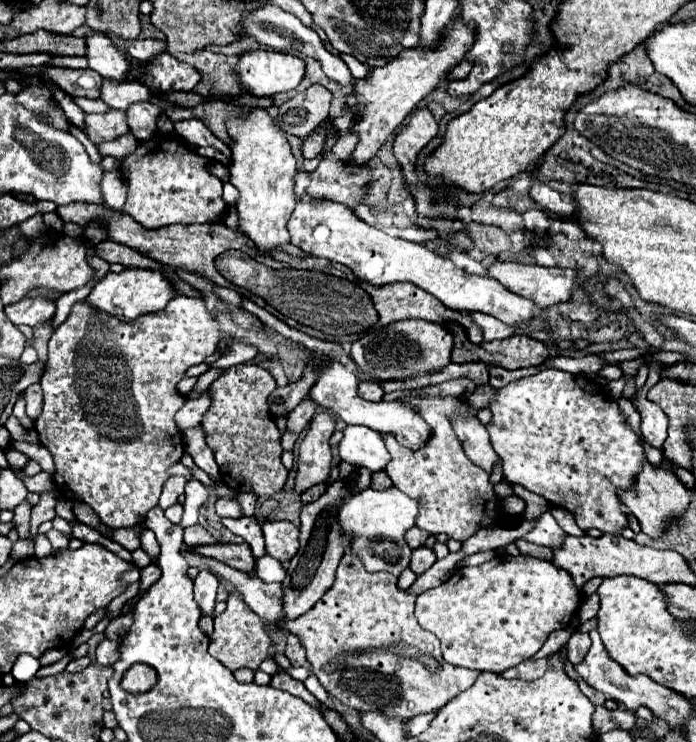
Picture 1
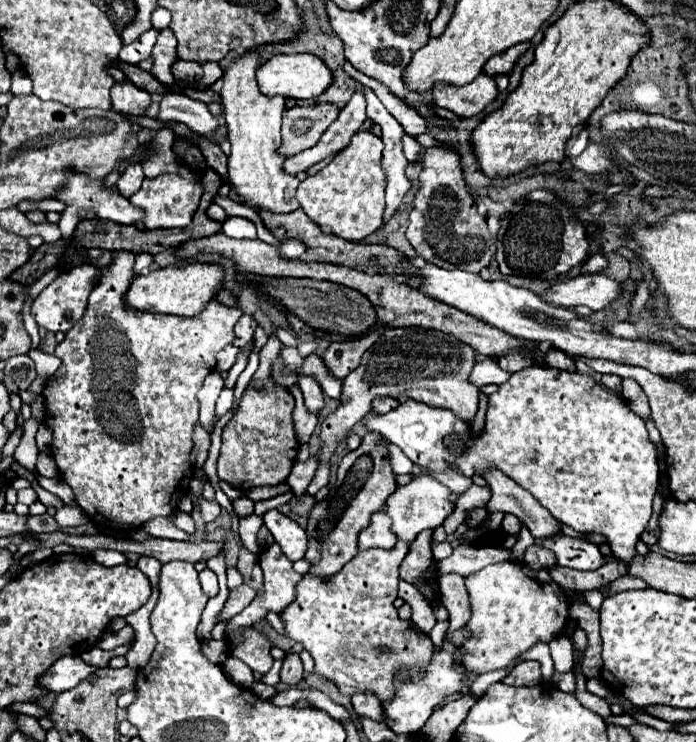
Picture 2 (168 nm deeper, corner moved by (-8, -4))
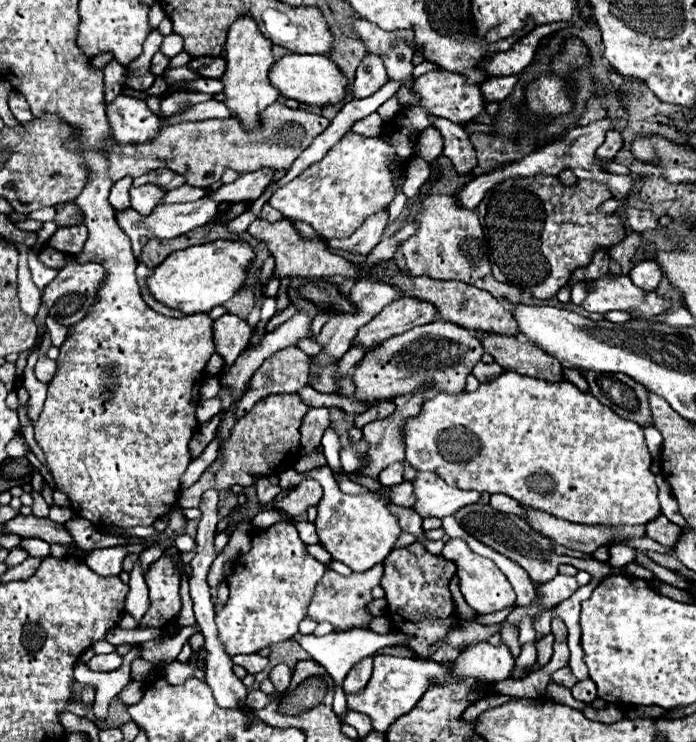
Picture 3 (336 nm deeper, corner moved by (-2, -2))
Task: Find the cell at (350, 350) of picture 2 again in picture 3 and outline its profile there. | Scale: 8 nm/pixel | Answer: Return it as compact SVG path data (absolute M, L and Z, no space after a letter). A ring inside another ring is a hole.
M402 295L400 299L396 299L396 301L392 301L388 307L384 307L368 325L364 325L364 327L358 331L354 343L362 343L362 345L366 345L366 349L370 349L370 345L374 345L376 341L386 341L388 337L400 335L400 333L404 333L404 331L416 327L416 325L432 323L432 321L436 319L436 313L438 313L438 311L436 311L436 307L434 307L432 303L420 301L420 299L416 299L416 297L406 297L406 295Z

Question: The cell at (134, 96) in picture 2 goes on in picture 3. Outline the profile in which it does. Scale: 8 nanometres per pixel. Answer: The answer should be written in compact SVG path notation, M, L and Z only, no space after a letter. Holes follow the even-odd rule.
M120 95L108 107L106 115L116 143L146 143L154 141L162 129L162 121L142 99Z

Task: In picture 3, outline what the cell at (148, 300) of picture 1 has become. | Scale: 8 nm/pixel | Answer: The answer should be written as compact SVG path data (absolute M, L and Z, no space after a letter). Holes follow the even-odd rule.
M218 239L170 253L162 265L148 277L148 289L160 303L186 315L208 313L216 305L224 305L246 283L246 273L254 261L254 249L244 241Z

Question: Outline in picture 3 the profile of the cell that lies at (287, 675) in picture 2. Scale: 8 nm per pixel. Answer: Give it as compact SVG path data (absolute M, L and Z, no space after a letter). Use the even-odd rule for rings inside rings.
M276 665L276 667L272 667L268 679L272 681L276 693L280 695L280 693L284 693L284 691L288 689L290 679L292 679L292 671L290 671L290 667L286 667L286 665Z

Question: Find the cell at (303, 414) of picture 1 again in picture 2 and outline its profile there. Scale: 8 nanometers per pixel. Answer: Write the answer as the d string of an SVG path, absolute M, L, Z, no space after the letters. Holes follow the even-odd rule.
M300 377L298 385L304 395L306 409L310 413L320 413L324 409L324 393L322 393L322 387L318 385L318 381L312 377Z

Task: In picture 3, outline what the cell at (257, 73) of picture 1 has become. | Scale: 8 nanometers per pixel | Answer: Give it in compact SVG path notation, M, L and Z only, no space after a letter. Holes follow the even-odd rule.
M294 53L284 55L274 63L270 71L270 81L274 87L278 87L278 91L284 97L296 99L298 103L310 107L326 107L340 103L346 97L346 85L348 85L346 75L326 55L294 55Z

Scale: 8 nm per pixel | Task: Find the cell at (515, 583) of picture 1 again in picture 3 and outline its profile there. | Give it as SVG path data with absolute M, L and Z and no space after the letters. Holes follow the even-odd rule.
M448 539L444 543L442 555L456 565L456 575L458 575L460 591L462 591L466 603L474 611L478 611L480 615L484 615L484 613L494 613L498 609L514 605L516 595L514 595L514 589L512 589L510 581L506 579L506 575L496 567L494 561L490 561L486 557L480 557L474 551L470 551L470 547L466 545L464 539Z

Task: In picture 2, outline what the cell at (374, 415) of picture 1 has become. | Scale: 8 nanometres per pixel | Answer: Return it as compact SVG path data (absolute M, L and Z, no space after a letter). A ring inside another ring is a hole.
M538 365L514 373L488 397L486 425L478 439L472 437L470 427L454 417L452 411L430 407L422 401L404 401L384 415L370 411L364 417L364 425L370 433L378 433L398 445L412 463L432 471L444 471L448 465L458 465L464 475L472 477L482 473L488 465L498 467L532 493L558 521L570 525L578 533L602 533L614 555L622 561L634 557L634 545L652 517L652 499L658 489L658 457L648 439L644 419L640 419L618 393L602 387L590 375Z

